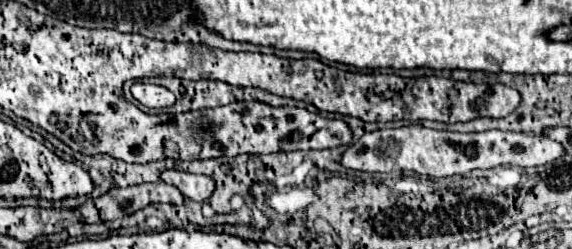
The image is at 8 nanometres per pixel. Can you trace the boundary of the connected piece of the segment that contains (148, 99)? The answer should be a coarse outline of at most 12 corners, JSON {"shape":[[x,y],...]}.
{"shape":[[136,82],[132,96],[148,108],[170,108],[176,96],[168,88]]}

